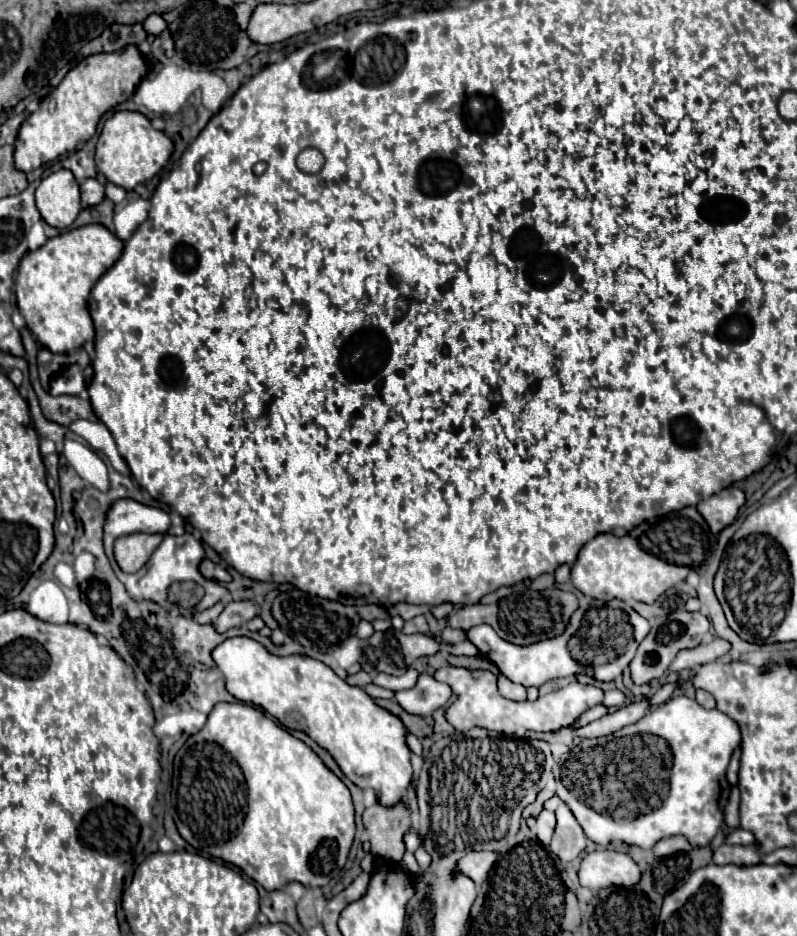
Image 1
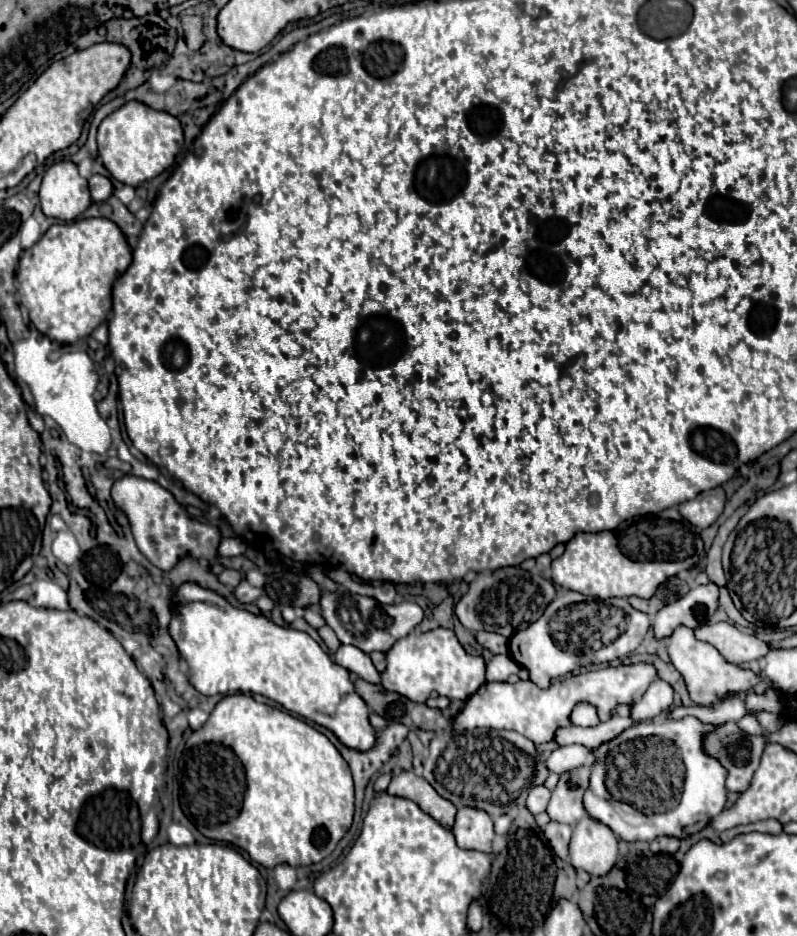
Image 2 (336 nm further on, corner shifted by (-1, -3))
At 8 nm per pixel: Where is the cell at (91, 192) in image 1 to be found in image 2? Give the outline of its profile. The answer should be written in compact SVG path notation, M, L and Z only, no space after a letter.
M92 176L90 180L90 194L94 202L104 202L112 196L112 182L106 176Z

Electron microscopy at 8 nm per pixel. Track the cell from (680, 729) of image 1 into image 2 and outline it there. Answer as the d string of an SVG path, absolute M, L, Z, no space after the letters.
M684 716L680 720L668 720L662 724L648 724L648 736L664 736L666 740L672 740L678 752L682 754L684 762L684 792L680 798L680 804L664 814L645 815L628 804L616 802L610 796L606 785L606 759L605 757L596 761L592 766L588 790L584 794L584 808L586 814L604 826L608 826L616 836L620 836L626 842L652 842L658 836L676 836L676 838L688 838L702 828L710 824L712 818L716 818L726 808L726 768L716 760L710 758L702 750L702 738L706 732L714 730L712 724L704 724L694 716Z

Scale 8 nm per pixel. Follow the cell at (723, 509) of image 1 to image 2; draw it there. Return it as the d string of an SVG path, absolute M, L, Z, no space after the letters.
M718 486L714 490L698 494L698 498L694 498L694 500L682 502L678 506L678 510L692 526L704 530L718 520L718 516L724 510L724 504L726 504L726 492L724 492L724 488Z

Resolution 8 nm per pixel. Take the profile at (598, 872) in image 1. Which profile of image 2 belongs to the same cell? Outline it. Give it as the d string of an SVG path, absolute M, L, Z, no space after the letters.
M586 816L574 826L570 860L576 870L606 876L618 860L618 836L608 826Z

